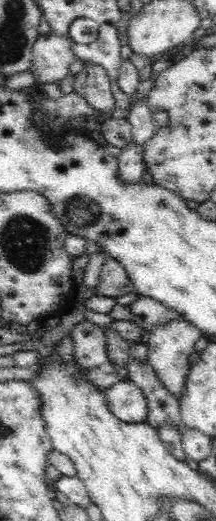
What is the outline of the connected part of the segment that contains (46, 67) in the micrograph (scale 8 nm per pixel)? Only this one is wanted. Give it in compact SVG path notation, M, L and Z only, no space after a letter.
M48 33L42 34L33 47L30 71L35 75L36 85L59 83L70 73L70 65L76 59L70 47L71 38Z

